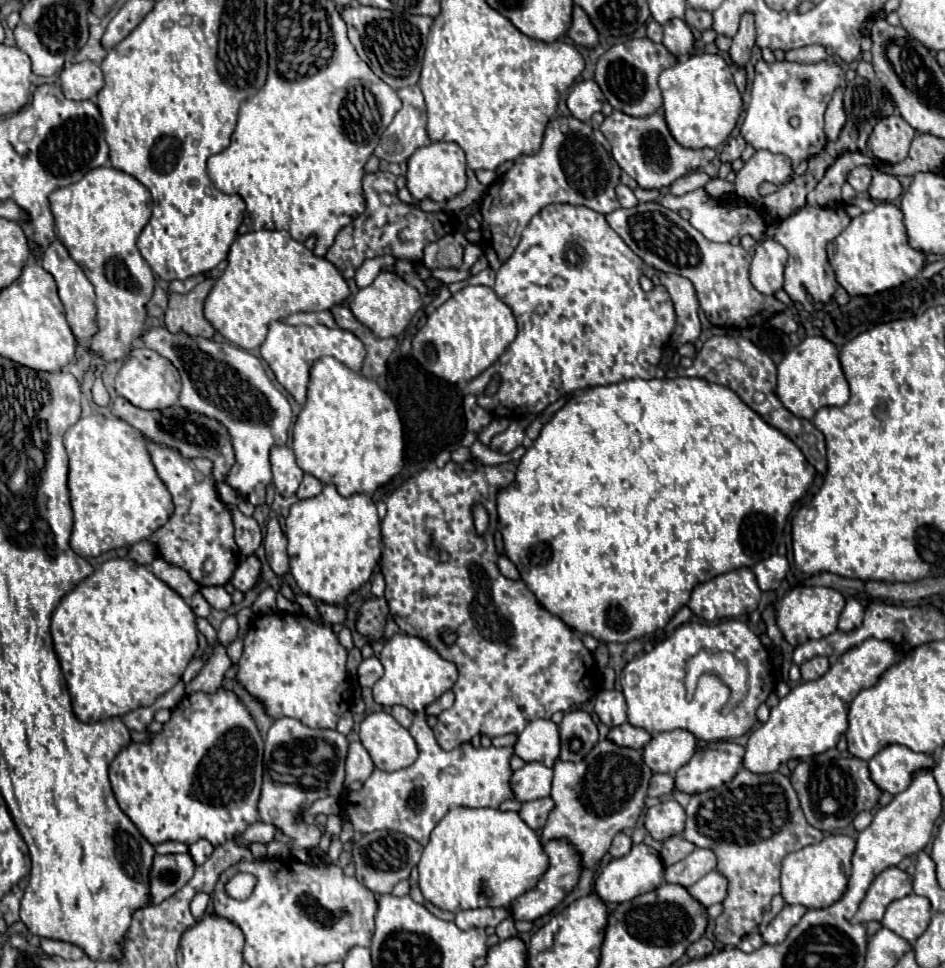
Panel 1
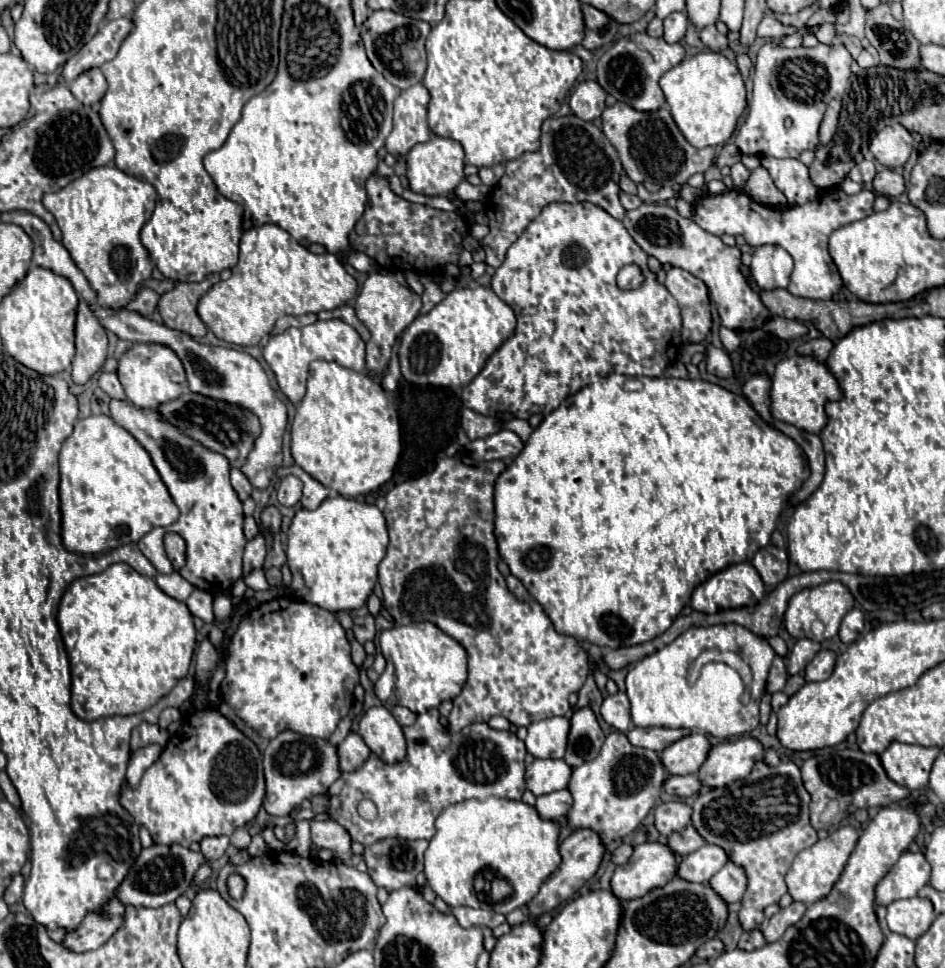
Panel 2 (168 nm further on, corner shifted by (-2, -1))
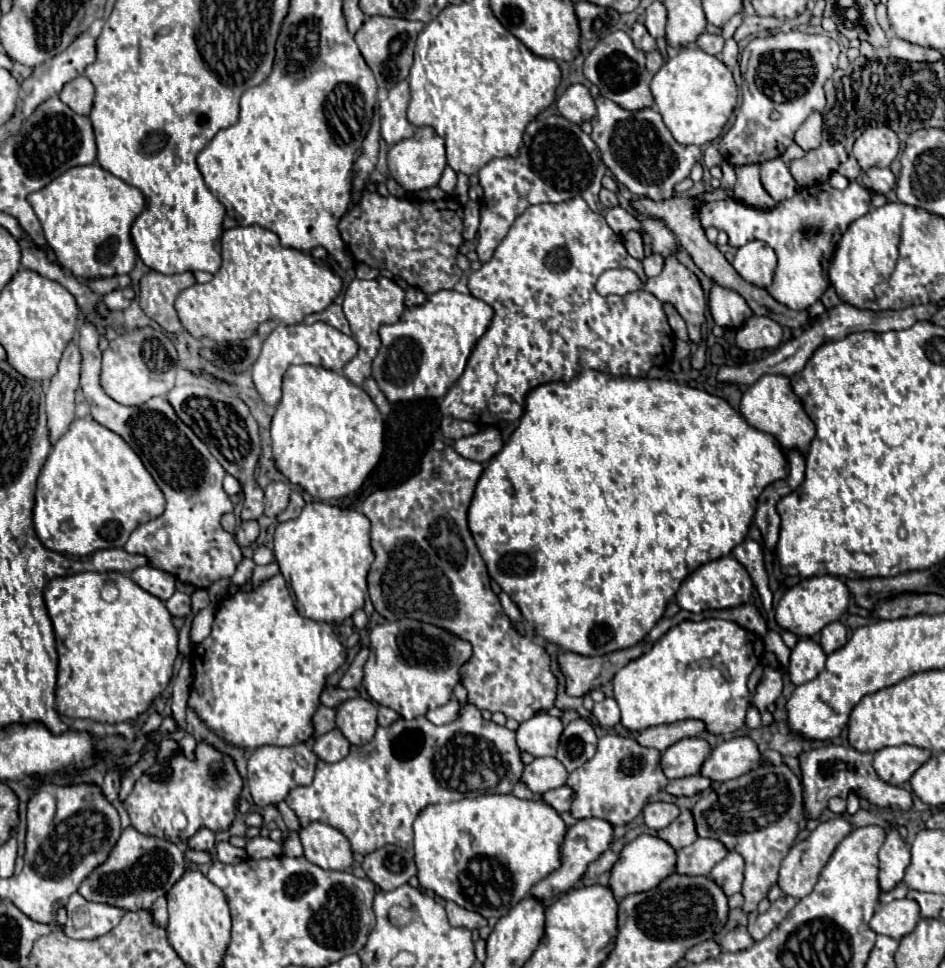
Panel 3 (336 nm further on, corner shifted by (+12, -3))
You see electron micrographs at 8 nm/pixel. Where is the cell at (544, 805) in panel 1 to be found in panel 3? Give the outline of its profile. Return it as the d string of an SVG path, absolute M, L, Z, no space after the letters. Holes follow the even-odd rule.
M558 787L558 789L552 789L552 791L542 793L542 799L540 801L546 803L546 805L550 805L552 809L556 809L558 813L564 813L570 807L572 791L568 791L568 787Z

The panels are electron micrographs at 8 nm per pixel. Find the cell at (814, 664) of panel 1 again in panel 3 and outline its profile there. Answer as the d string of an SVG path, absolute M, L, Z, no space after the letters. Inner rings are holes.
M800 639L790 653L788 675L794 685L812 681L826 665L826 653L812 639Z

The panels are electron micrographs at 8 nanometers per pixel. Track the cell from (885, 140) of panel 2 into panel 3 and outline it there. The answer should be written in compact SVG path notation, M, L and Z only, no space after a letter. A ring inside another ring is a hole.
M890 127L866 129L854 143L854 157L860 167L868 171L870 167L890 167L900 151L900 139Z

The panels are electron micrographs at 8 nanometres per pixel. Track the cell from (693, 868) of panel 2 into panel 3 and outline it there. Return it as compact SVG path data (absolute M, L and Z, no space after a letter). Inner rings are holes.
M696 839L696 843L680 849L676 855L676 873L696 877L708 875L710 869L728 855L728 851L724 851L724 845L714 839Z

